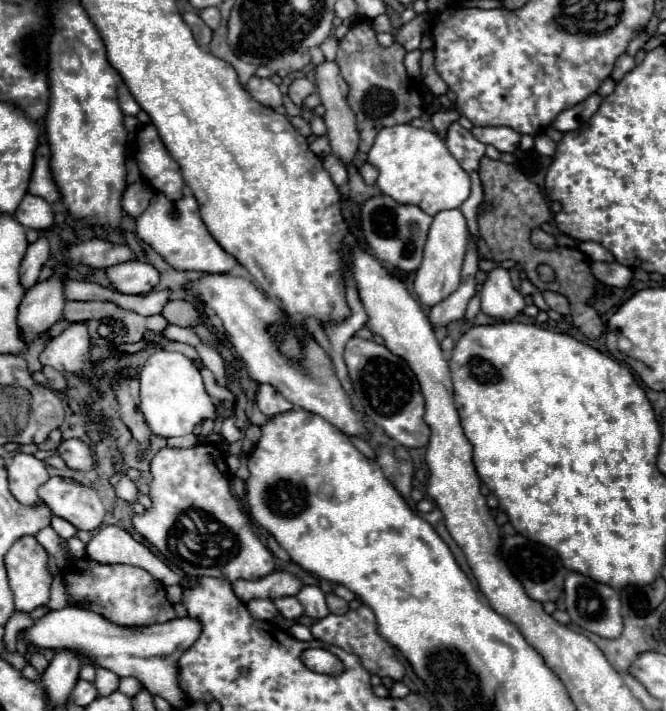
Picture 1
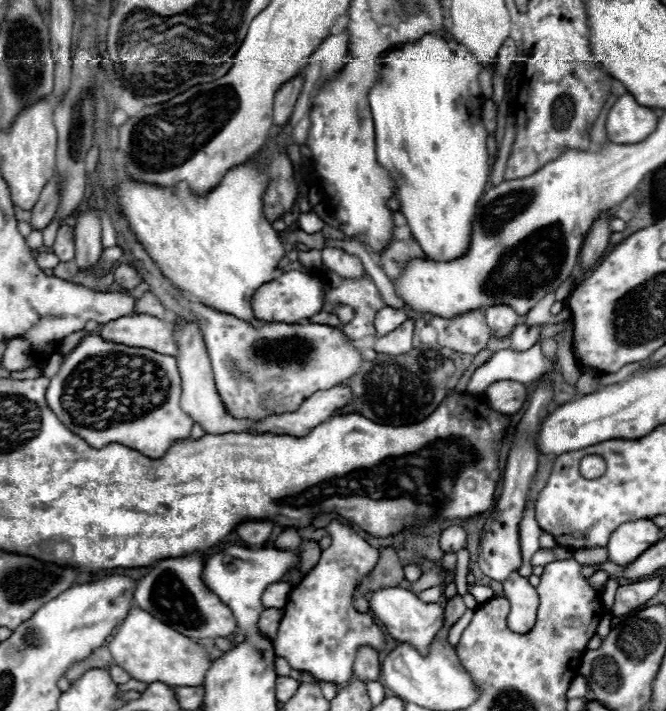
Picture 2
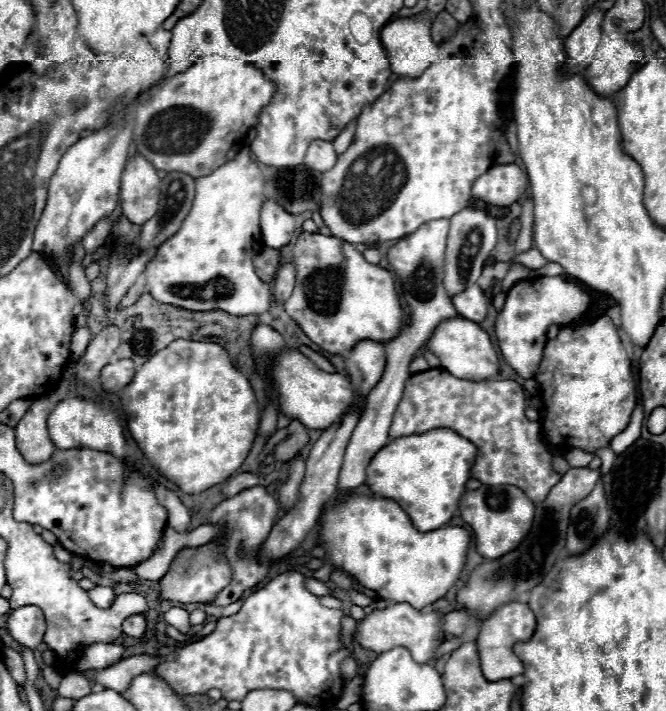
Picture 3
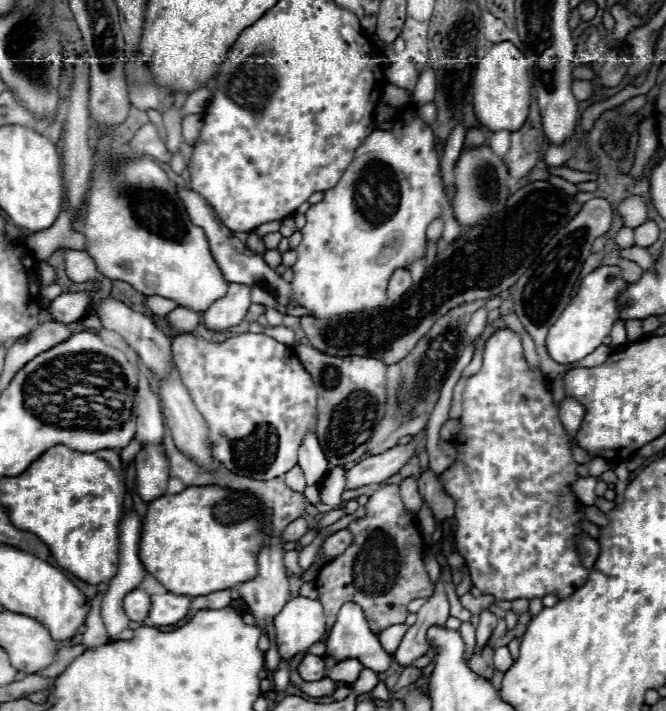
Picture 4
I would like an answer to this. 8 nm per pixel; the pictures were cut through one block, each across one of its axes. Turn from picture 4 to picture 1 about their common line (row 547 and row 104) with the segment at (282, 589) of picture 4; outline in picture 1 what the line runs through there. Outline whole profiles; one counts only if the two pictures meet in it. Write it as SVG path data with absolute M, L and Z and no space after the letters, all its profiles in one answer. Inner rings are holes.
M252 76L248 80L248 84L246 84L246 90L250 92L250 96L254 100L258 100L264 106L270 106L270 108L280 108L282 106L282 92L280 92L280 88L272 80L268 80L268 78Z

